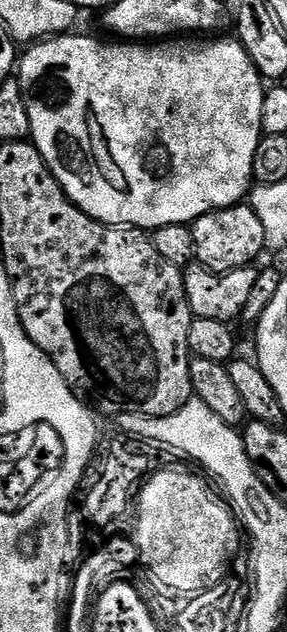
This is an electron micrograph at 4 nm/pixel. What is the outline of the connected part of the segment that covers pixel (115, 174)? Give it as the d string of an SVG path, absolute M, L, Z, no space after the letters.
M63 35L61 37L51 37L44 41L31 44L26 54L21 54L20 60L16 65L16 76L22 84L22 94L24 103L28 103L28 119L30 120L30 137L32 144L40 151L40 155L48 163L48 167L56 175L56 179L64 187L64 191L69 195L80 208L86 212L89 217L101 221L103 225L117 225L119 227L133 227L143 231L153 231L160 227L169 225L190 225L191 223L203 217L205 213L212 213L216 209L229 209L232 205L237 205L249 194L252 188L254 176L252 175L252 159L256 159L256 147L260 147L264 136L262 131L262 116L264 115L264 95L267 86L264 84L264 78L258 74L258 69L252 63L248 51L236 39L230 41L222 37L219 41L210 41L214 39L166 39L161 43L114 43L118 45L109 45L106 41L97 41L94 37L74 37L75 35Z

